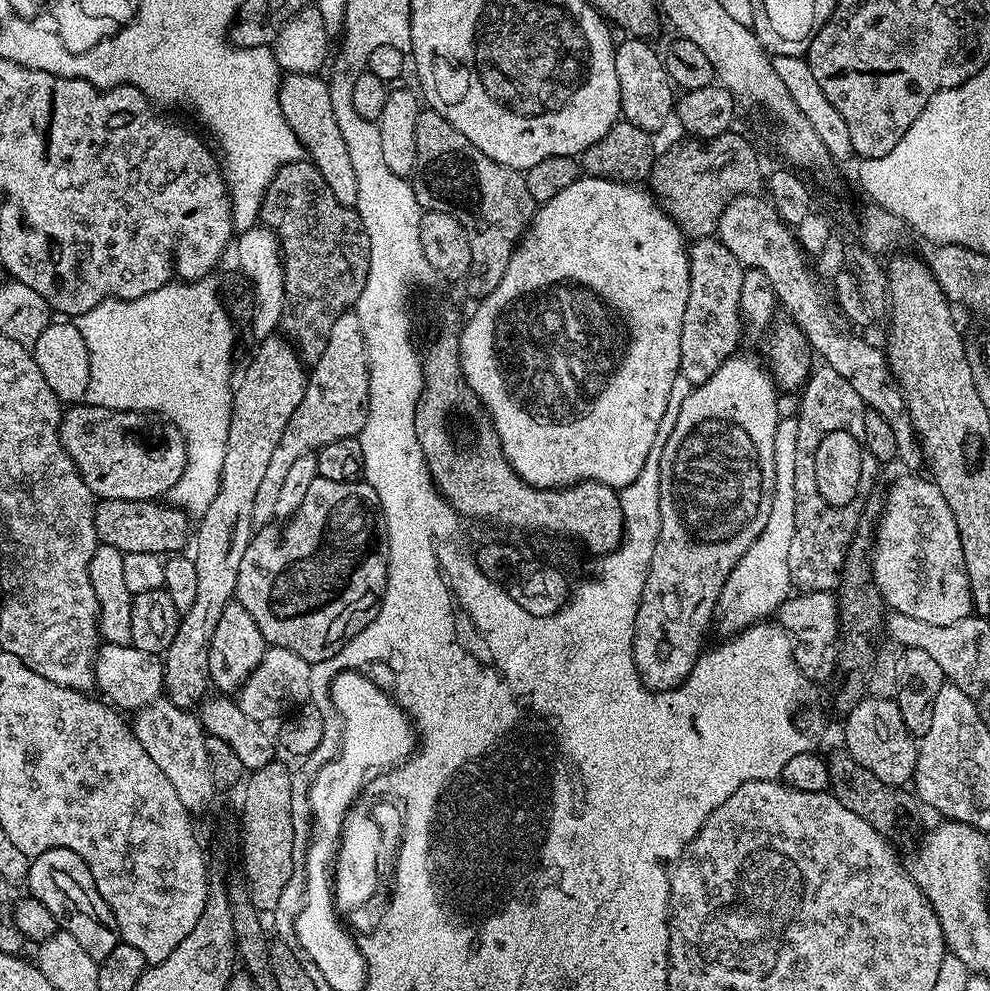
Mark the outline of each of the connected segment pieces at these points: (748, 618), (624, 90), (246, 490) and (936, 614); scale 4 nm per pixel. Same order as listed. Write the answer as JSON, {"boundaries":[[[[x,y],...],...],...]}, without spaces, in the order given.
{"boundaries":[[[[781,417],[775,432],[782,434],[782,482],[771,500],[770,516],[762,534],[751,544],[746,554],[739,559],[730,572],[726,584],[719,592],[718,602],[713,612],[713,625],[724,636],[732,636],[744,628],[765,619],[779,609],[791,595],[792,579],[789,570],[789,552],[794,536],[794,516],[797,514],[797,494],[795,493],[795,451],[798,442],[796,417]]],[[[624,38],[624,41],[615,45],[614,74],[618,74],[618,94],[620,95],[620,114],[634,126],[653,134],[669,119],[674,116],[674,85],[664,65],[663,55],[651,48],[649,41],[644,38]]],[[[269,338],[259,341],[256,353],[252,356],[252,361],[248,364],[248,369],[244,372],[244,377],[239,377],[238,383],[235,385],[232,393],[232,418],[230,420],[230,434],[226,440],[226,462],[222,464],[220,471],[220,493],[214,498],[214,502],[210,504],[203,516],[199,519],[200,529],[194,532],[194,548],[196,544],[196,552],[194,551],[194,559],[196,569],[198,570],[198,598],[194,598],[194,606],[190,606],[190,610],[183,613],[180,617],[180,625],[178,626],[178,634],[174,634],[174,642],[170,642],[166,653],[166,663],[164,666],[164,692],[166,698],[174,702],[174,706],[179,708],[195,709],[209,695],[208,688],[212,684],[210,678],[210,642],[214,638],[214,630],[218,627],[218,621],[222,619],[222,610],[226,610],[228,604],[233,603],[236,587],[238,586],[238,566],[242,566],[242,554],[246,554],[246,546],[251,542],[254,535],[254,498],[258,494],[258,485],[262,483],[262,478],[266,474],[266,469],[270,467],[270,457],[274,455],[274,449],[278,447],[278,441],[282,439],[282,430],[286,430],[286,426],[290,422],[290,418],[294,414],[294,410],[298,410],[298,402],[302,402],[302,398],[306,394],[306,386],[308,385],[308,372],[306,365],[297,349],[294,347],[291,339],[276,340],[277,338]]],[[[904,474],[888,488],[888,496],[883,497],[884,512],[876,526],[872,558],[872,579],[876,581],[885,605],[891,611],[910,614],[910,618],[919,618],[922,622],[931,622],[933,626],[950,626],[962,618],[973,615],[970,582],[966,578],[966,562],[962,558],[962,542],[958,538],[958,526],[942,490],[931,479],[924,480],[920,474]]]]}

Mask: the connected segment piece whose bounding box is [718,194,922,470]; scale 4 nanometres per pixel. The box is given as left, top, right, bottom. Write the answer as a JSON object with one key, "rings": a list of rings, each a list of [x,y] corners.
{"rings":[[[756,194],[733,196],[725,206],[720,216],[718,238],[738,258],[738,262],[745,269],[757,268],[770,278],[772,289],[776,295],[779,307],[785,308],[787,315],[793,324],[797,324],[806,334],[808,345],[813,353],[823,363],[828,364],[864,400],[869,409],[877,411],[890,422],[897,438],[897,450],[899,463],[904,463],[908,470],[916,470],[922,464],[922,448],[918,443],[916,430],[912,425],[912,419],[904,402],[904,393],[900,391],[892,369],[888,367],[888,358],[883,347],[875,348],[867,344],[860,336],[848,332],[847,323],[839,324],[836,321],[837,313],[833,305],[824,297],[820,284],[816,281],[814,273],[808,269],[809,257],[797,240],[797,233],[776,212],[771,199],[763,198]]]}

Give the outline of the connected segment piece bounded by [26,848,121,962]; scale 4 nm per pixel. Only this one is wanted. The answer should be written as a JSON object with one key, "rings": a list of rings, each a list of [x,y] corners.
{"rings":[[[48,848],[42,854],[31,857],[32,865],[26,881],[27,891],[54,914],[57,925],[63,931],[74,934],[82,950],[90,954],[97,962],[104,960],[114,946],[121,943],[118,922],[110,910],[110,906],[98,894],[98,886],[94,886],[94,878],[82,858],[69,848]]]}

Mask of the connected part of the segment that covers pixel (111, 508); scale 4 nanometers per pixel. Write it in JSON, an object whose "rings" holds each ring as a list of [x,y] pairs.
{"rings":[[[100,500],[94,514],[94,530],[99,543],[114,546],[119,552],[142,554],[180,554],[190,544],[190,517],[181,508],[156,500]]]}

